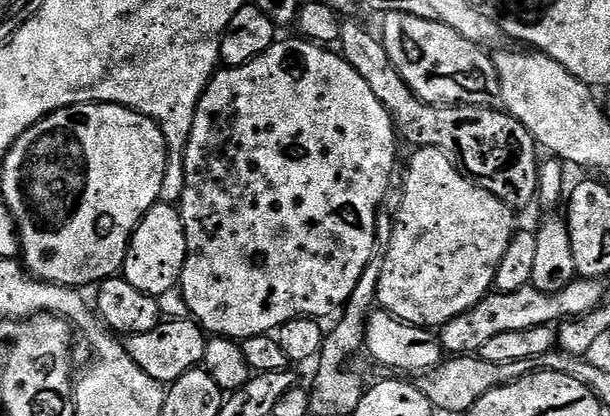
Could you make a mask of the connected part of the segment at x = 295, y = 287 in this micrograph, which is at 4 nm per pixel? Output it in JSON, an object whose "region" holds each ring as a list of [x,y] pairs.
{"region":[[[309,40],[297,41],[275,41],[274,45],[269,46],[263,54],[256,56],[250,62],[246,62],[242,66],[219,69],[214,77],[206,83],[206,91],[200,96],[198,107],[194,113],[192,132],[188,136],[186,151],[182,154],[182,201],[180,203],[180,213],[184,226],[184,236],[186,237],[186,259],[184,260],[184,268],[182,269],[180,289],[189,310],[189,317],[197,322],[203,331],[210,336],[241,340],[251,338],[257,334],[270,334],[277,330],[279,326],[283,326],[289,318],[301,316],[303,318],[325,319],[325,314],[330,314],[334,309],[337,308],[338,310],[346,305],[352,296],[353,289],[356,288],[357,281],[361,278],[361,274],[365,272],[366,266],[375,257],[373,254],[374,244],[376,245],[375,230],[377,228],[377,212],[381,206],[381,201],[384,200],[385,194],[392,189],[393,182],[390,181],[394,178],[394,165],[398,162],[398,142],[400,143],[400,135],[394,129],[394,121],[390,119],[390,114],[384,108],[384,104],[380,104],[380,100],[376,100],[372,88],[368,88],[368,84],[364,84],[360,72],[356,72],[356,68],[352,68],[352,64],[348,64],[341,53],[334,51],[333,54],[330,51],[333,49],[327,48],[322,44],[315,44]]]}

